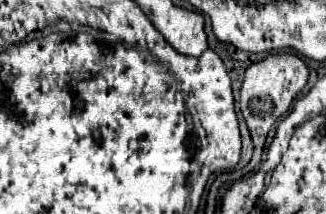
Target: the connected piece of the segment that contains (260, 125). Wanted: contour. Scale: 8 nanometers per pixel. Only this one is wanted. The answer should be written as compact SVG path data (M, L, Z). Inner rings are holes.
M272 53L272 55L266 55L258 63L252 63L246 69L244 83L240 87L240 113L242 113L242 117L244 117L248 129L250 129L250 137L252 137L252 143L254 143L254 155L252 155L252 161L244 169L236 169L236 171L224 173L226 179L222 179L222 181L236 181L236 179L252 173L258 167L260 155L262 155L262 147L264 147L264 141L266 141L266 135L268 135L270 127L284 113L288 113L294 97L302 91L306 81L308 81L308 67L294 53Z

